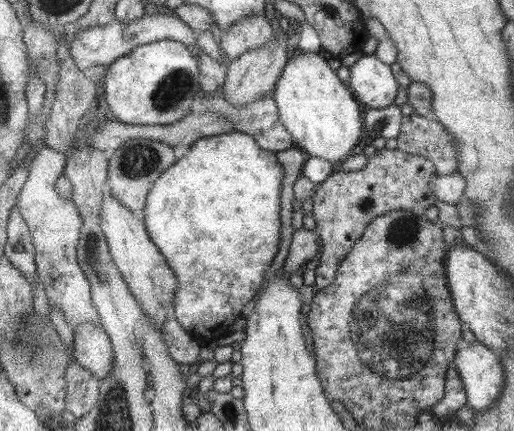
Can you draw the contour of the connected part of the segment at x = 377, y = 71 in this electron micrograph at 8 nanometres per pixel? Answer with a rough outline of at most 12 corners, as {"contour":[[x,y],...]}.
{"contour":[[364,54],[350,67],[349,88],[369,109],[394,105],[392,66]]}

